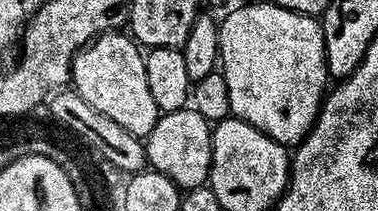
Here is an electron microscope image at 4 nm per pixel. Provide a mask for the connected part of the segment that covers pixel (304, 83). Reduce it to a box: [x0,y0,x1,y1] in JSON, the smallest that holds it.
[220,28,328,148]

